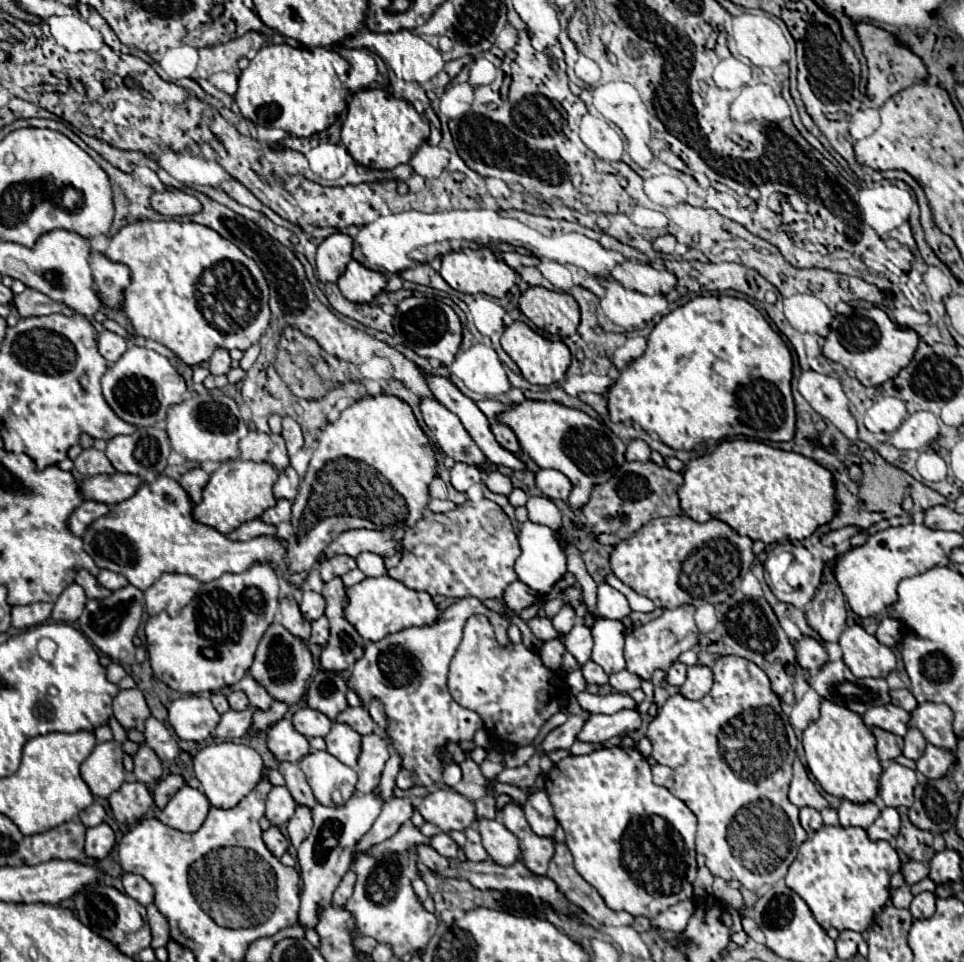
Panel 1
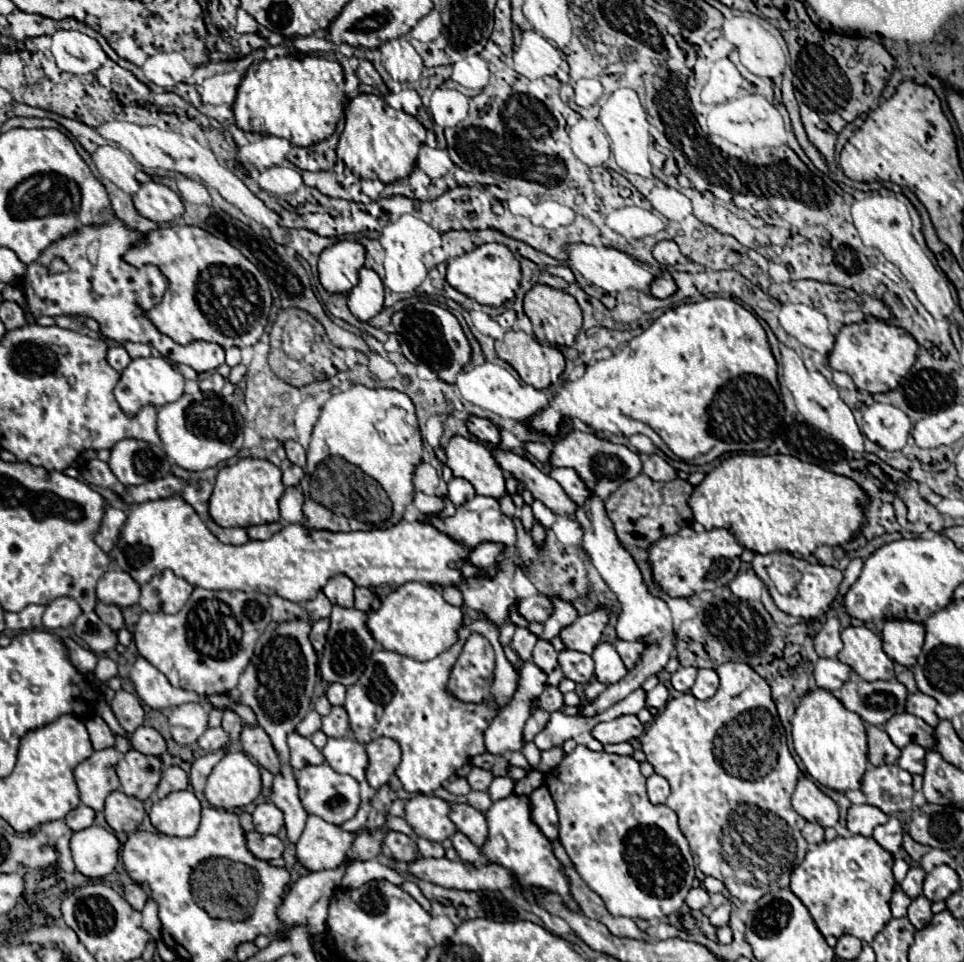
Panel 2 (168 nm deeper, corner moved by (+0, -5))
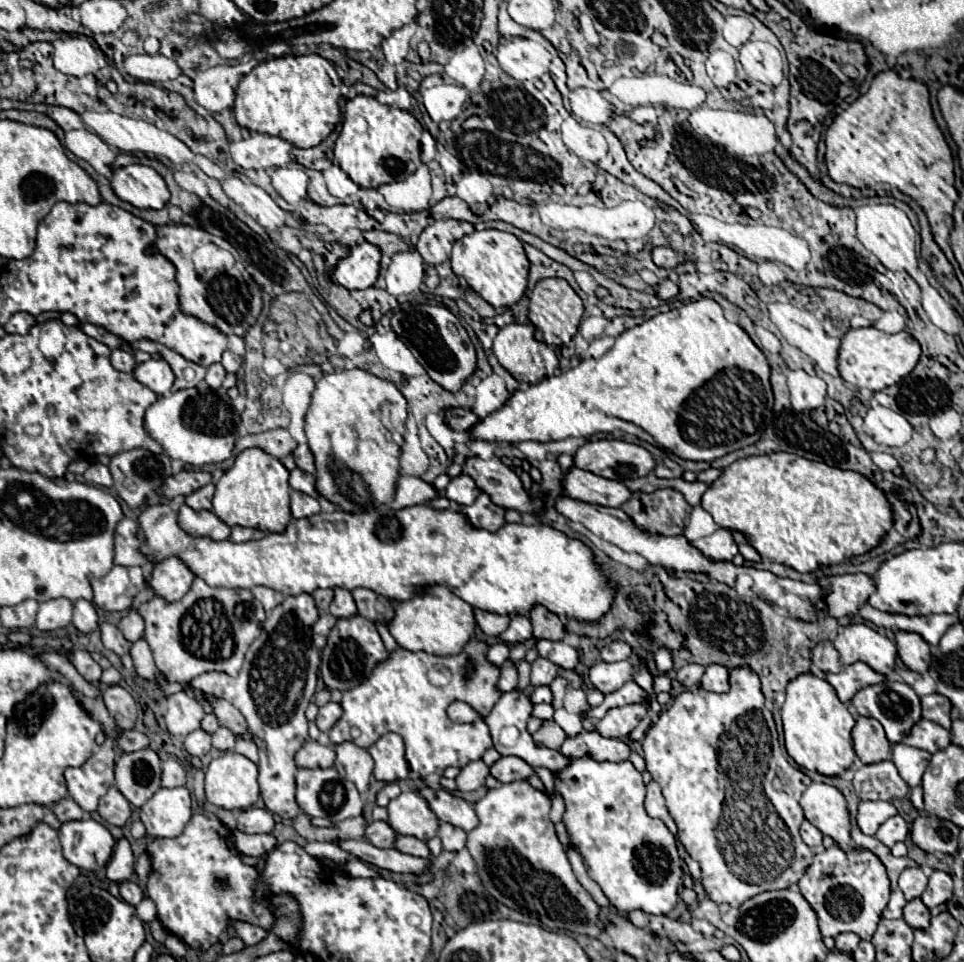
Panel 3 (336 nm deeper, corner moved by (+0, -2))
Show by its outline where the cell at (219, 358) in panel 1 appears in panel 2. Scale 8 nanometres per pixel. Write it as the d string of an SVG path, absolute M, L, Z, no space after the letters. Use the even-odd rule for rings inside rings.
M115 220L113 224L107 226L85 226L79 232L65 236L57 242L53 242L37 262L33 262L27 270L25 276L25 298L35 314L39 316L61 316L61 314L79 314L79 316L89 316L95 318L101 326L101 334L115 340L115 342L151 342L165 358L175 360L179 364L187 364L195 368L197 372L209 372L215 370L217 366L225 364L225 352L219 344L213 342L191 342L187 346L181 346L173 342L169 336L163 336L147 318L141 318L135 314L135 308L151 308L157 304L165 292L167 280L165 276L153 268L133 268L123 260L123 254L127 252L129 246L139 244L141 236L133 236L127 242L127 234L141 234L129 230L121 220ZM59 256L63 258L71 270L65 274L47 274L49 262Z

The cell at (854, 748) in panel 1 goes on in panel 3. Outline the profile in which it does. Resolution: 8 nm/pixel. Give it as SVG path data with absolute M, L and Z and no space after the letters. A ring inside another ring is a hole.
M801 673L799 677L791 679L787 683L781 719L787 753L799 767L817 771L821 775L839 775L855 761L851 743L851 729L855 727L855 719L825 679L813 673Z

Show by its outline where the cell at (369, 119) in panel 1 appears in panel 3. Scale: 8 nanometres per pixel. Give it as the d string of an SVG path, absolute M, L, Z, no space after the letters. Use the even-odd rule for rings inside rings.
M357 95L347 101L341 135L335 141L335 161L353 183L377 189L385 183L405 181L421 165L421 123L407 111L381 105L373 97Z

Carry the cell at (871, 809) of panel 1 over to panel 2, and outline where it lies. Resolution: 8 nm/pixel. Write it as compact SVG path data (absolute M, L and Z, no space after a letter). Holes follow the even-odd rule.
M861 804L861 806L851 806L847 812L847 828L851 834L863 834L863 836L871 836L873 828L877 824L885 824L889 820L887 814L883 814L879 808L869 806L869 804Z

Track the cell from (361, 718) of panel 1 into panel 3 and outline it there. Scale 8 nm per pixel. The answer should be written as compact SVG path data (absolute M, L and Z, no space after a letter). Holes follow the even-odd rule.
M329 701L327 705L323 705L323 707L319 707L319 713L317 713L317 719L315 719L315 725L319 727L319 731L329 731L335 723L337 723L337 719L341 717L341 713L343 713L343 709L341 709L341 705L339 703L333 703L333 701Z

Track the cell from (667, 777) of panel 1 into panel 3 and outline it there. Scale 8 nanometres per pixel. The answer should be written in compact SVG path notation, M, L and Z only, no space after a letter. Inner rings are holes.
M651 781L647 785L647 797L645 797L645 811L649 817L657 817L661 819L673 833L677 833L677 827L675 827L675 821L671 819L669 811L667 811L667 805L665 805L665 799L663 799L663 793L661 793L661 787Z

